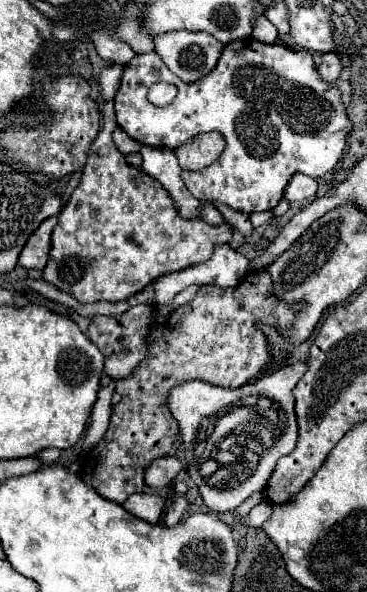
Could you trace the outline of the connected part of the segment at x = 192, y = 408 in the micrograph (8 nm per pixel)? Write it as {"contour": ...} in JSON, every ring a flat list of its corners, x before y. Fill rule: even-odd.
{"contour":[[297,361,269,375,263,375,261,379,247,383,239,389,209,385,205,381,189,381,187,385,171,389,167,405,177,419,183,435,187,473,191,481,199,487,205,505,213,513,233,511,253,493,261,491,267,485,267,479,271,477,277,461,295,449,297,423,293,409,293,389,305,373,307,361],[247,397,251,397,253,401,253,405,249,405,253,409,253,421,237,425,229,433,229,437,225,435,211,445,211,427,215,429,219,415,223,415,225,409,231,407,235,401,243,401]]}

